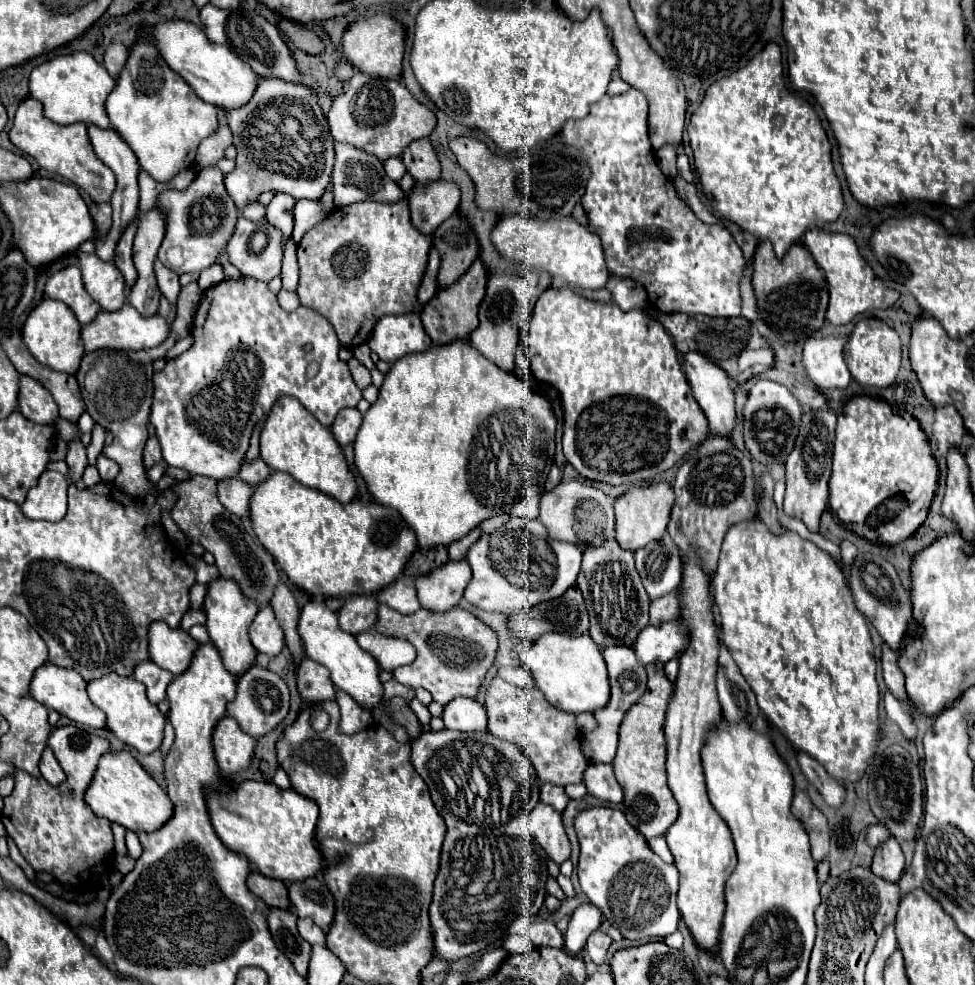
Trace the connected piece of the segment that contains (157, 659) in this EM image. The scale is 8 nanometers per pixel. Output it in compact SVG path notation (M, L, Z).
M154 622L148 628L148 656L154 664L170 670L174 676L182 674L192 660L198 642L180 628L170 628L164 622Z

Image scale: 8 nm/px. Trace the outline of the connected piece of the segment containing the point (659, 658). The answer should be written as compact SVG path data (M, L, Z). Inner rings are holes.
M680 620L666 622L660 628L646 626L634 644L638 662L642 666L652 664L652 662L666 664L668 660L672 660L674 656L678 656L684 650L686 632L688 630Z

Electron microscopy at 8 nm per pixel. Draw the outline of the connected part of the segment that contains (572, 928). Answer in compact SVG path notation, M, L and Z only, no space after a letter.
M592 904L578 906L564 934L564 948L572 954L578 954L584 948L588 936L600 926L600 922L602 922L602 912L596 906Z

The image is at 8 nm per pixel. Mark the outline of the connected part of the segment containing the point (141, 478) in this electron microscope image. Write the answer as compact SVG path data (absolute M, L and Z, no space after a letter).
M196 280L180 290L178 302L176 302L176 316L170 326L168 338L158 347L138 352L116 352L116 350L98 350L92 354L86 354L82 358L80 370L76 372L78 384L82 388L86 412L104 426L108 432L114 434L111 445L105 445L102 454L110 460L114 460L120 466L120 472L116 476L116 488L128 496L144 496L150 494L156 486L146 480L146 470L142 468L142 450L148 440L148 414L150 414L150 402L152 402L152 360L164 358L174 344L189 334L192 329L192 318L202 300L202 290L198 288Z

